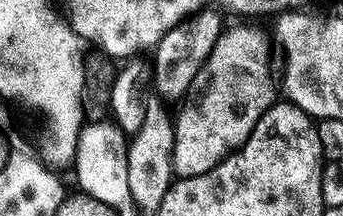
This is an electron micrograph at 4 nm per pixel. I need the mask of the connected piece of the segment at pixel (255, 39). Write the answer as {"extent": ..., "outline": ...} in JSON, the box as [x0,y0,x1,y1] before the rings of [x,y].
{"extent":[172,23,279,177],"outline":[[[243,23],[247,25],[237,25],[234,29],[226,28],[222,32],[220,39],[215,43],[215,47],[211,51],[209,58],[203,63],[203,67],[199,71],[199,75],[195,75],[195,79],[191,83],[189,92],[185,94],[183,98],[183,106],[181,114],[176,114],[175,124],[173,130],[175,131],[175,147],[173,148],[173,167],[172,172],[177,177],[190,177],[191,175],[203,175],[203,171],[211,171],[219,164],[220,161],[224,161],[229,154],[235,150],[241,148],[241,144],[251,135],[251,131],[255,127],[255,123],[259,123],[259,119],[263,114],[267,112],[278,100],[279,97],[279,85],[273,82],[273,69],[269,66],[269,41],[271,45],[271,37],[264,33],[261,29],[256,29],[255,26],[249,25],[253,23]]]}

